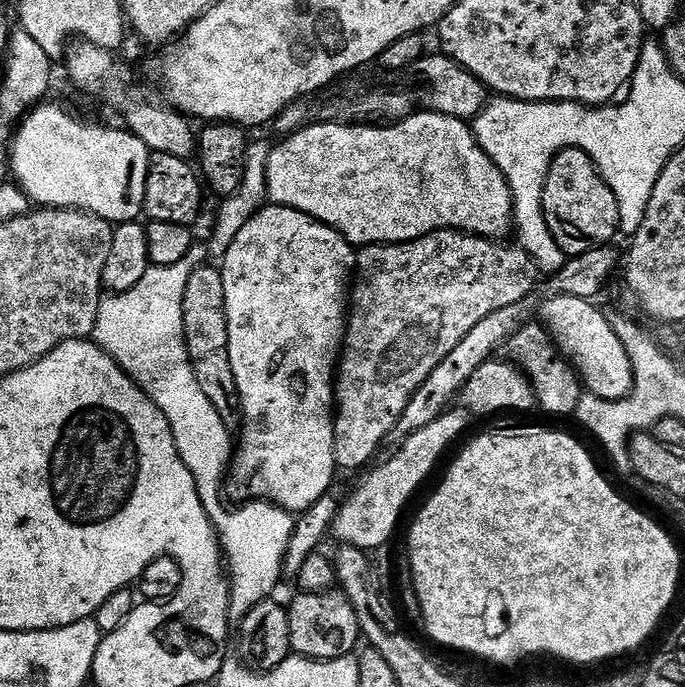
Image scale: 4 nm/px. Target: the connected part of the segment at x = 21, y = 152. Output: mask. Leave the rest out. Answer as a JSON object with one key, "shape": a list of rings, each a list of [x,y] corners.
{"shape":[[[41,103],[32,108],[15,129],[11,142],[10,172],[15,183],[28,195],[33,205],[42,208],[76,208],[117,224],[131,224],[141,219],[146,198],[146,174],[150,153],[145,144],[120,128],[83,124],[56,104]]]}

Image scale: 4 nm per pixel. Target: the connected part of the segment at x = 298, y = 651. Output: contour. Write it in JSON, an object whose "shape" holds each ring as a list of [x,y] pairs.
{"shape":[[[321,592],[318,596],[300,594],[297,597],[293,604],[287,605],[290,642],[295,655],[306,656],[310,660],[333,660],[353,655],[357,651],[356,643],[361,643],[362,637],[354,606],[332,592]]]}

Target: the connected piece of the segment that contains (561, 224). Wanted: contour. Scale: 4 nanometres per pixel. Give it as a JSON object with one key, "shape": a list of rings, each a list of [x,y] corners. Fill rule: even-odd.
{"shape":[[[577,148],[562,150],[550,162],[540,211],[550,234],[554,234],[554,242],[558,242],[568,258],[611,245],[620,232],[618,198],[614,198],[614,190],[610,190],[590,154]]]}

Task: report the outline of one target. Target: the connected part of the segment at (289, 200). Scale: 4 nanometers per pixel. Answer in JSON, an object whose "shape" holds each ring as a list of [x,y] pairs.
{"shape":[[[425,110],[417,111],[404,120],[389,123],[387,126],[373,126],[371,123],[363,124],[337,124],[335,122],[312,122],[285,136],[279,141],[280,145],[268,156],[268,165],[264,168],[264,184],[268,187],[268,196],[273,205],[282,208],[296,208],[314,219],[320,220],[330,226],[335,232],[341,232],[353,246],[367,246],[370,244],[405,244],[408,240],[420,240],[426,234],[438,232],[442,228],[452,228],[455,232],[467,232],[469,236],[485,236],[488,240],[500,240],[504,235],[513,231],[512,222],[512,195],[510,186],[494,166],[494,162],[480,148],[476,135],[465,121],[444,116],[441,112]]]}

